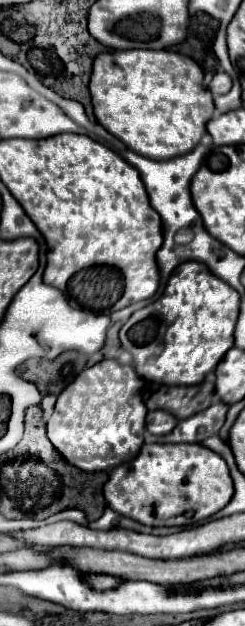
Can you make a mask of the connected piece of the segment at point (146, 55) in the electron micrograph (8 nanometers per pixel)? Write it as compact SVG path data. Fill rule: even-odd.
M107 51L99 53L93 61L89 81L93 113L97 121L129 149L151 159L171 159L191 151L205 135L205 125L213 117L213 97L203 83L201 67L187 55L175 51Z

